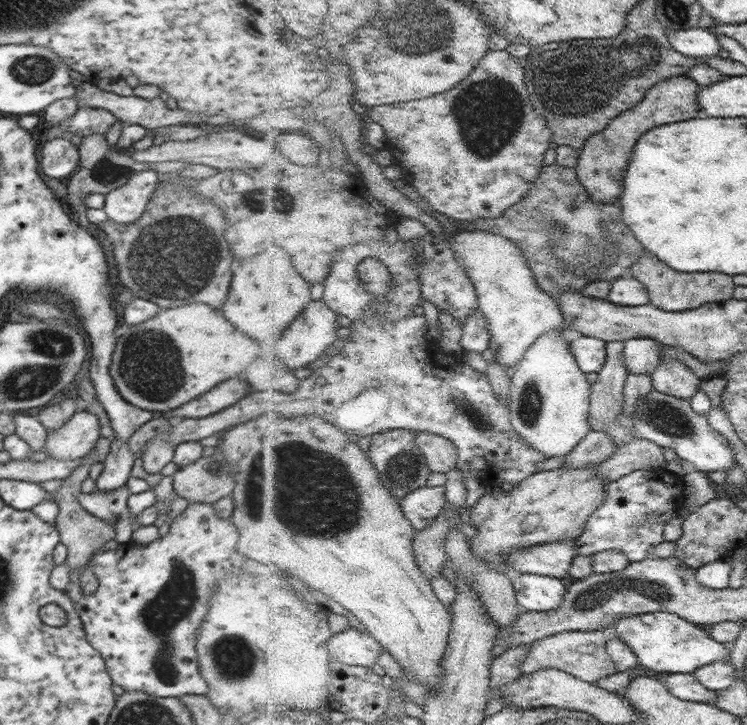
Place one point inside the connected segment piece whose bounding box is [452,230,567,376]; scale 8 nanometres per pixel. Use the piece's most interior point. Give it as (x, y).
(520, 312)

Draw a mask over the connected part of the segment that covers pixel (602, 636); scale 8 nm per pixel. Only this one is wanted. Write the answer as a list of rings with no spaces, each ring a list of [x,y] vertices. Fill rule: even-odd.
[[[569,630],[537,640],[524,663],[523,675],[534,675],[546,669],[559,669],[574,674],[585,682],[600,683],[606,677],[619,674],[618,665],[610,654],[610,632],[600,630]]]

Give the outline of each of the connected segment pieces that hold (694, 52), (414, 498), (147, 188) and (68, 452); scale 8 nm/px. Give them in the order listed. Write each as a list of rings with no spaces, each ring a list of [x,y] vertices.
[[[692,28],[690,30],[669,30],[671,41],[676,50],[696,58],[712,58],[720,56],[720,44],[716,34],[705,28]]]
[[[447,485],[426,486],[404,499],[403,509],[418,531],[426,530],[447,508]]]
[[[148,169],[133,174],[124,186],[105,195],[106,204],[103,209],[108,220],[122,225],[136,222],[147,210],[159,184],[156,170]]]
[[[90,411],[75,412],[60,428],[47,431],[43,450],[50,458],[86,457],[100,438],[100,420]]]

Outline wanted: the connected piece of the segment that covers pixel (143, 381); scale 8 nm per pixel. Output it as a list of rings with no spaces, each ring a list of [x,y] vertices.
[[[192,302],[178,308],[162,308],[154,318],[138,326],[130,325],[118,338],[109,373],[124,400],[135,407],[163,413],[238,376],[258,352],[258,344],[234,328],[220,310]]]

